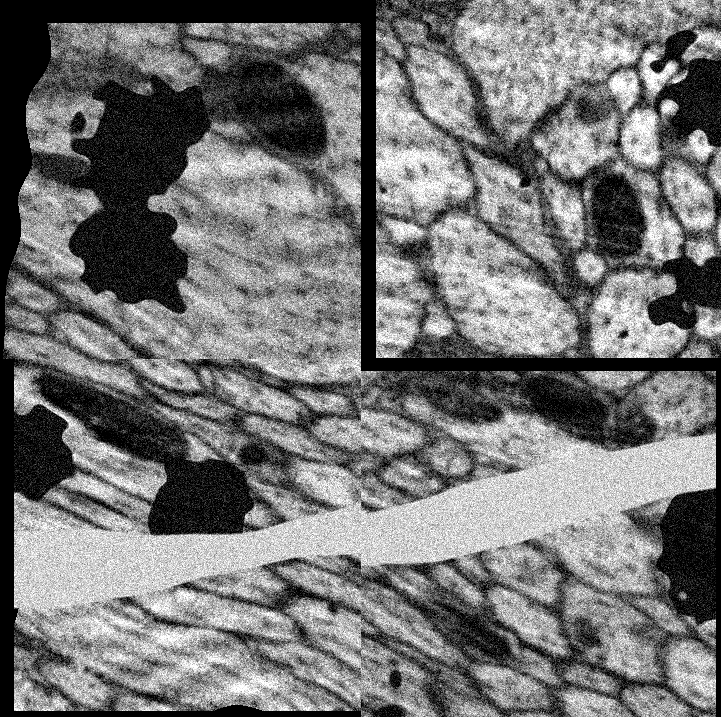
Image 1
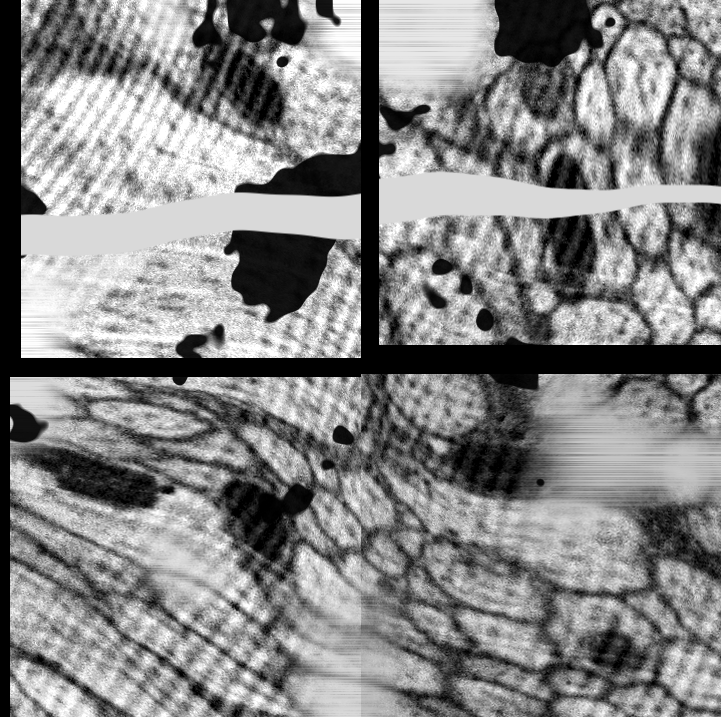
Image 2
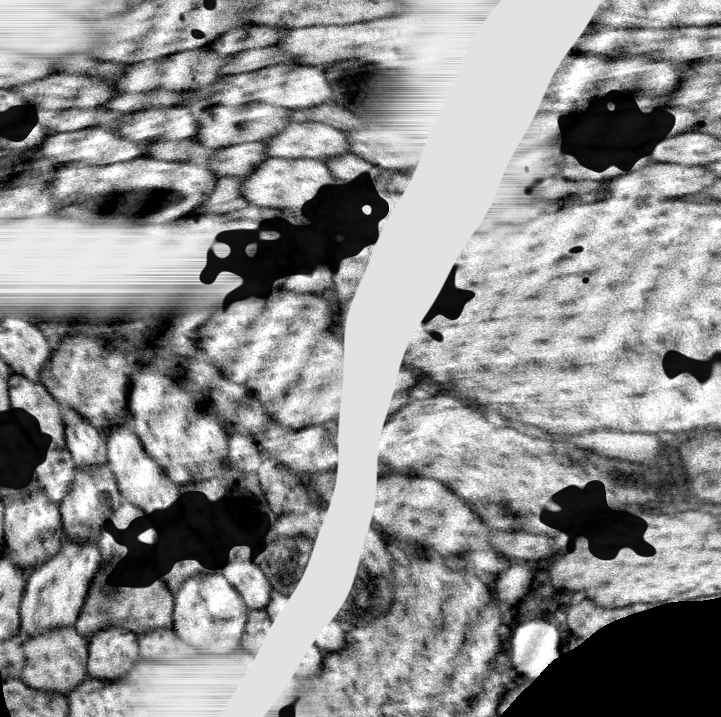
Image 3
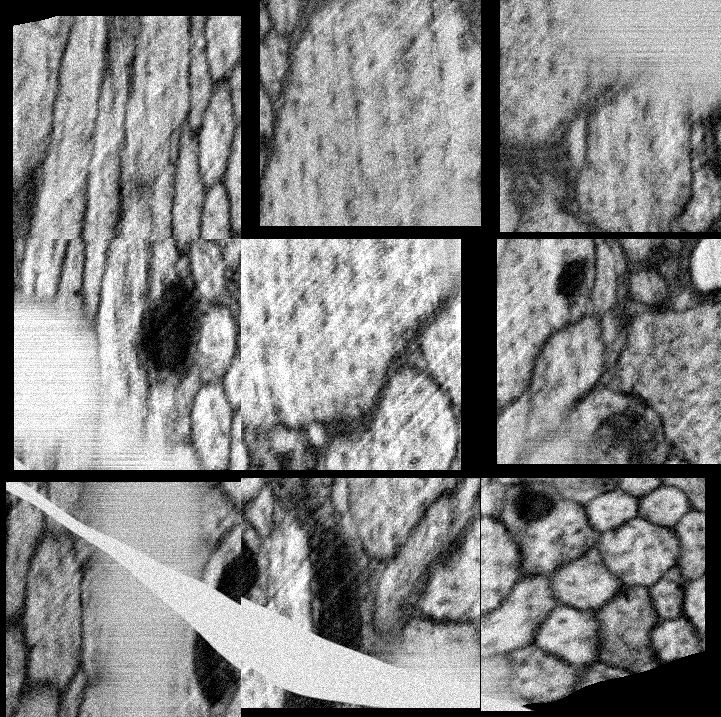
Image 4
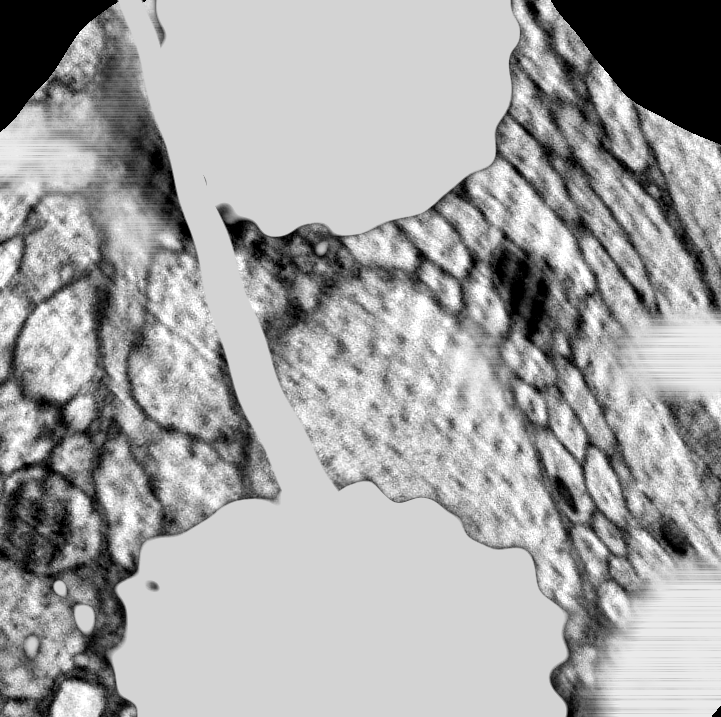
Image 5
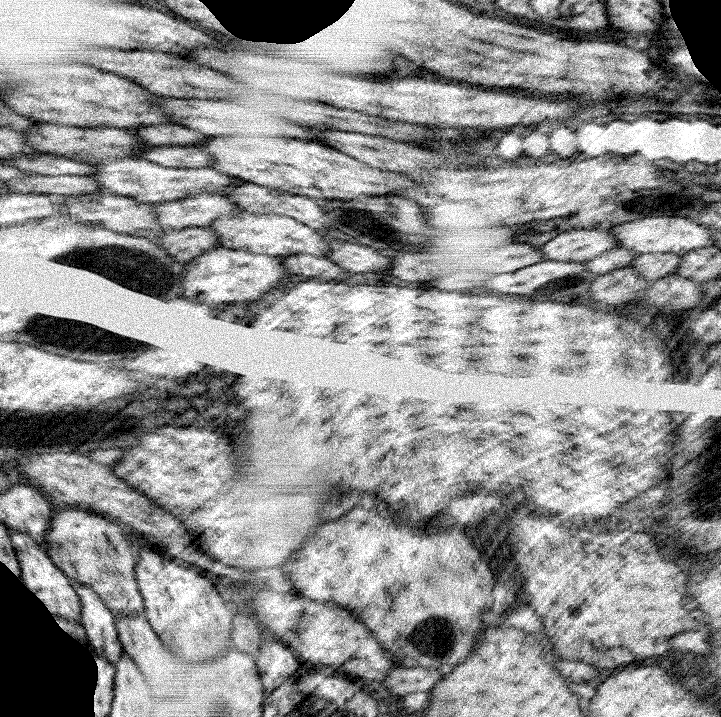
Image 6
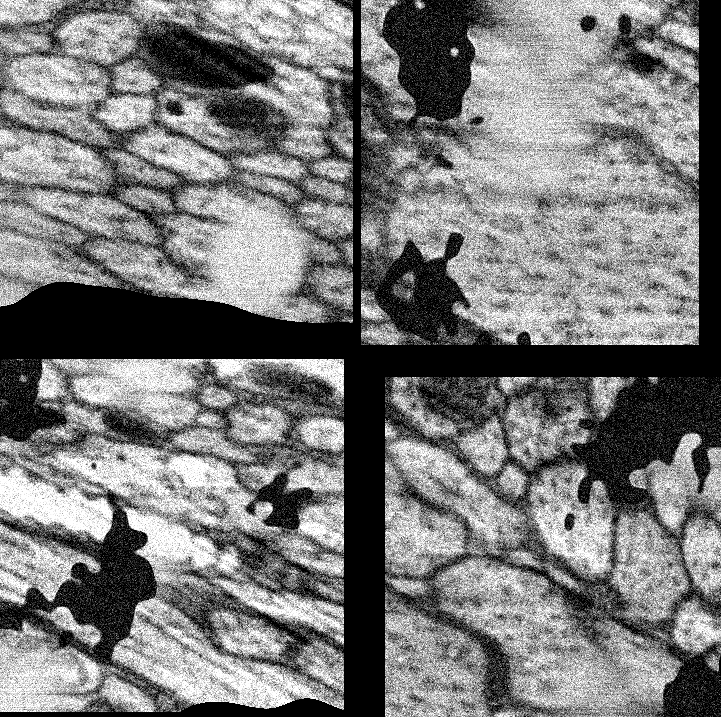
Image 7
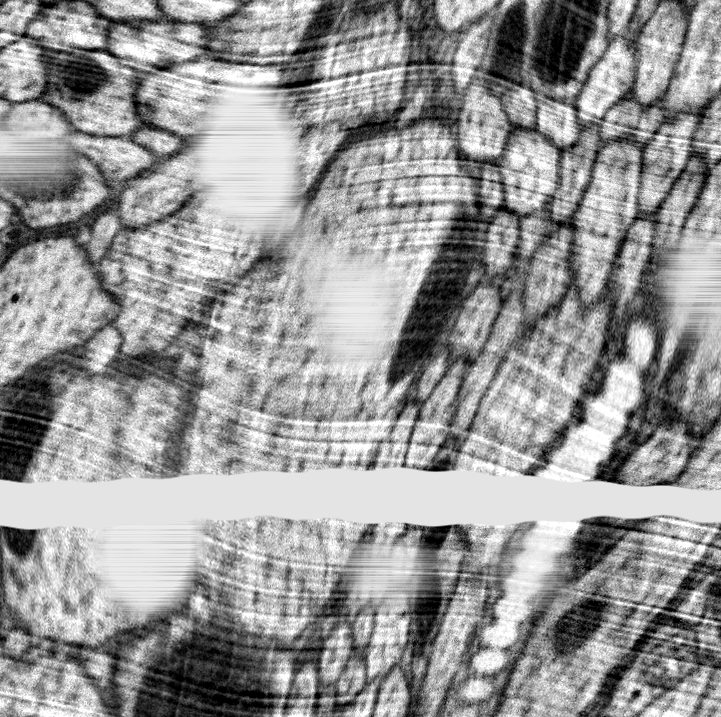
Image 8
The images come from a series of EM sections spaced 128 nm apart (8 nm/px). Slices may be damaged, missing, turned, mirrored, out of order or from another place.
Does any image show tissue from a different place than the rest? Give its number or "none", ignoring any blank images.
none

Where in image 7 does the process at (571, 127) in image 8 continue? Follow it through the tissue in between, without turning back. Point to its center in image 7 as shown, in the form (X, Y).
(122, 113)

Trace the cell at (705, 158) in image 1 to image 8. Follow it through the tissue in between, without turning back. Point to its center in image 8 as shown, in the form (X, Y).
(18, 73)

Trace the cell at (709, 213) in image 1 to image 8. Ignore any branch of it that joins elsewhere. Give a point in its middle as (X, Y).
(68, 25)

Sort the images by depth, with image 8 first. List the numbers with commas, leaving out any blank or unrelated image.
8, 7, 6, 5, 4, 3, 2, 1

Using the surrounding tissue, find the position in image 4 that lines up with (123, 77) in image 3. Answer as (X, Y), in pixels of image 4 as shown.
(94, 618)

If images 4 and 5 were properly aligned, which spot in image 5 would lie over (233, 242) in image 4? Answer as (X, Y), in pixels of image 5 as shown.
(538, 418)

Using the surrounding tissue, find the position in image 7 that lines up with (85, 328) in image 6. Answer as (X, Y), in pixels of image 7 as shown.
(194, 59)

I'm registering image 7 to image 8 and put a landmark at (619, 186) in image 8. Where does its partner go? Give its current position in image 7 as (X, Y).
(92, 177)

